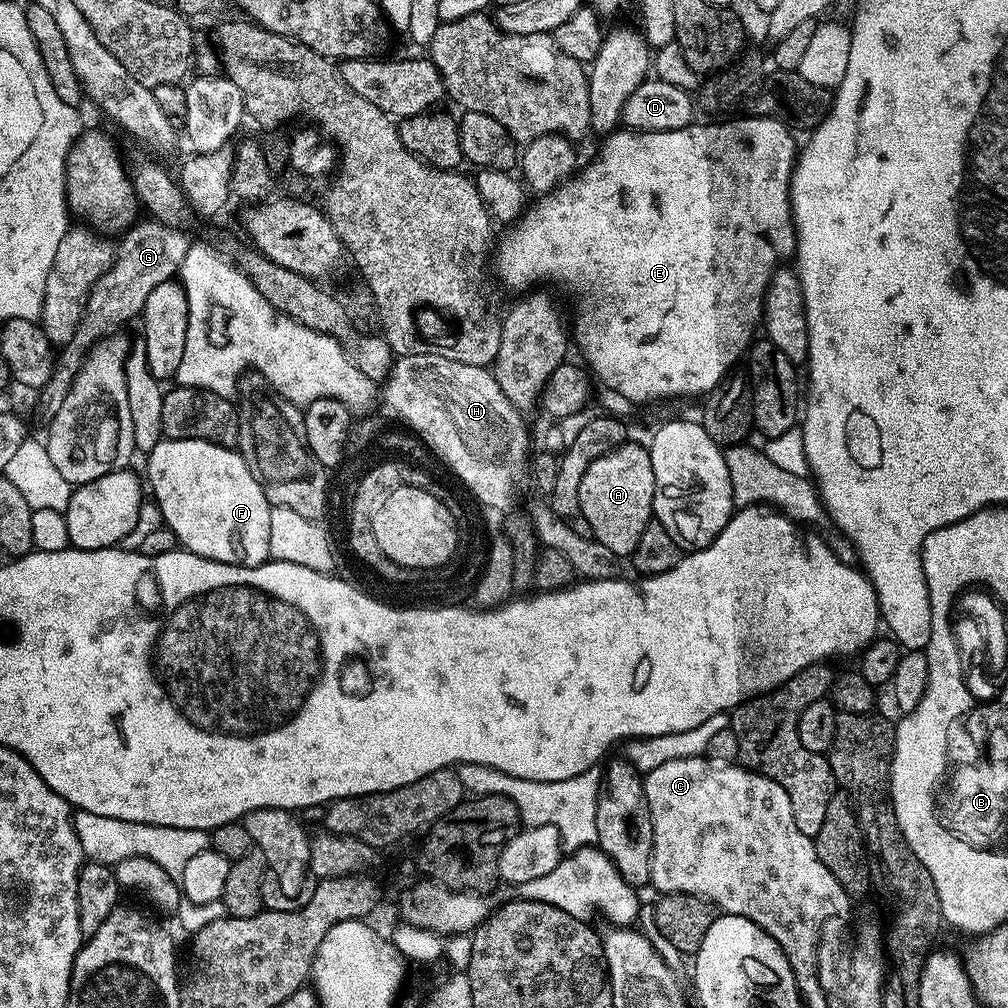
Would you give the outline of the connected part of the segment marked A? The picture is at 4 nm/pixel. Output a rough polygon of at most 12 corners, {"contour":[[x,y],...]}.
{"contour":[[625,442],[586,470],[592,539],[631,557],[654,516],[647,447]]}

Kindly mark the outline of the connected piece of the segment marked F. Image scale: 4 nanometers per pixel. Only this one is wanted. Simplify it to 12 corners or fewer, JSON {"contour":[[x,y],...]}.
{"contour":[[235,447],[147,453],[163,523],[187,551],[269,559],[264,488]]}

